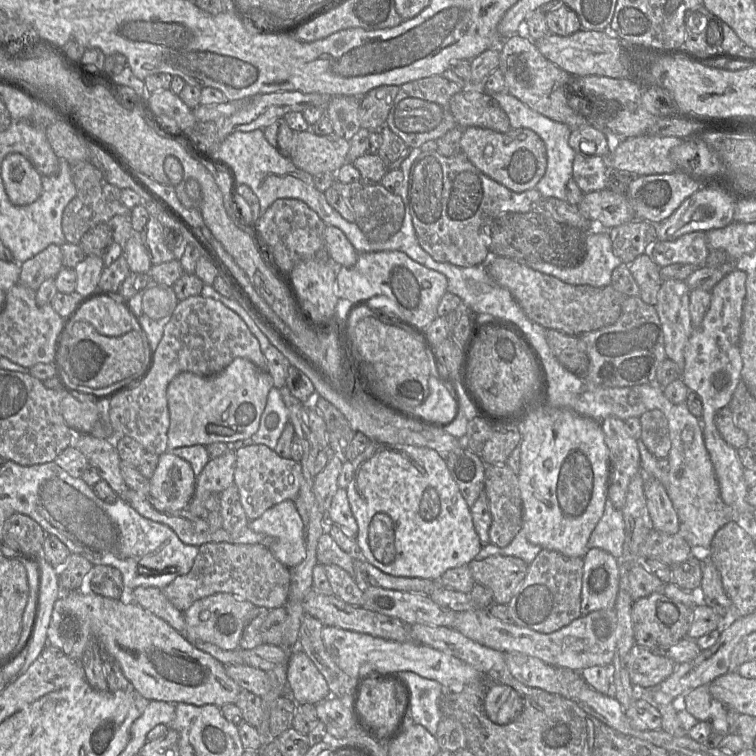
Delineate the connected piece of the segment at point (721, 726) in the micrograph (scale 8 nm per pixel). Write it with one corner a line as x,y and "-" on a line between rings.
708,685
688,691
684,699
686,710
699,722
711,724
713,732
729,734
727,708
711,695

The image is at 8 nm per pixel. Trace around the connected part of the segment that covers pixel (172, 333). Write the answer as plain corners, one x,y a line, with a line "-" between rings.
202,295
179,301
150,359
146,378
136,388
119,393
109,401
109,418
116,437
129,436
149,453
161,455
166,452
170,424
166,392
171,380
181,372
202,377
216,375
238,357
267,370
267,361
257,338
238,314
223,303

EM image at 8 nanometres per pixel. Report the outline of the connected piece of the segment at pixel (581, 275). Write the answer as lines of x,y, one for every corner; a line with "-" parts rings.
594,227
586,237
587,255
584,262
572,269
560,269
546,263
525,264
529,268
570,285
588,285
603,288
611,285
613,270
621,265
615,256
608,230

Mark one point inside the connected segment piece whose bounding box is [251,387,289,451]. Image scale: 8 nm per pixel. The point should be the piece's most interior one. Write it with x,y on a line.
275,416

